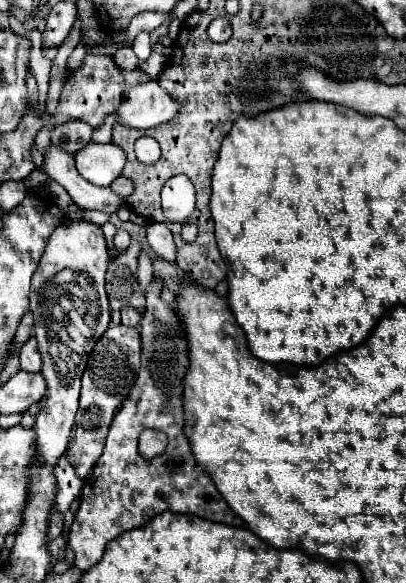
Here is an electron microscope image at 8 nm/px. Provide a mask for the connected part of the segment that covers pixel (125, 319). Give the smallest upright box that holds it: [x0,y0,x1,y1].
[121,306,141,326]

